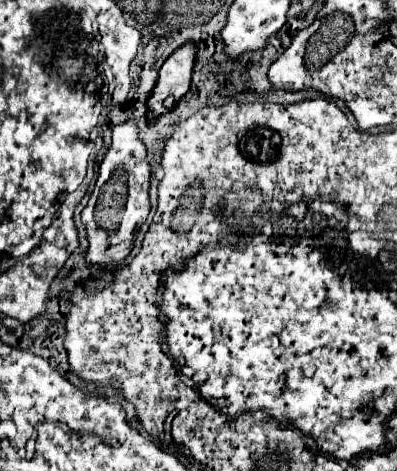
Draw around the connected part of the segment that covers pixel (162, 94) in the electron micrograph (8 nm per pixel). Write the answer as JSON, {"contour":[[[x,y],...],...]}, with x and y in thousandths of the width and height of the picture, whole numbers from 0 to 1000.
{"contour":[[[486,87],[456,96],[446,108],[436,108],[421,130],[411,134],[401,151],[401,172],[390,180],[390,197],[370,214],[375,253],[390,253],[406,240],[421,240],[426,231],[411,223],[421,206],[436,206],[451,214],[481,180],[481,155],[496,121],[496,96]]]}

